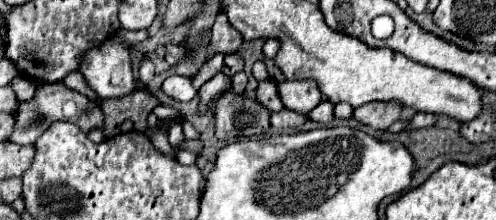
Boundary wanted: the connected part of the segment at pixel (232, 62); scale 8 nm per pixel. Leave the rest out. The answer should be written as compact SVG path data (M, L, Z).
M226 54L224 56L224 66L222 66L222 72L228 74L228 76L234 76L238 72L244 70L244 60L240 54Z

